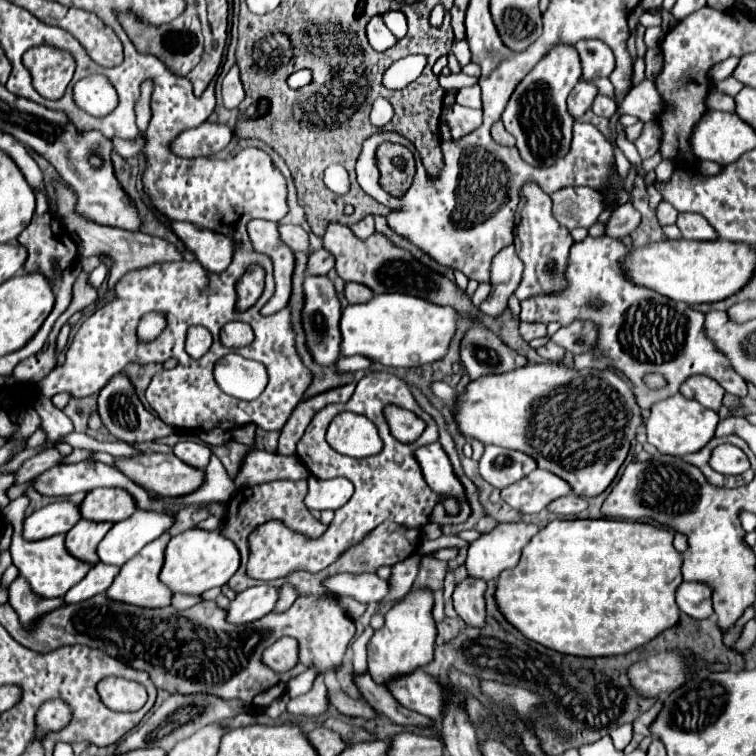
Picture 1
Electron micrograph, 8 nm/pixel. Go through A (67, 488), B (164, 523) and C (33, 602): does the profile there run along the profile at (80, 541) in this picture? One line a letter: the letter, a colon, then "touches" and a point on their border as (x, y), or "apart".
A: apart
B: touches (101, 540)
C: apart

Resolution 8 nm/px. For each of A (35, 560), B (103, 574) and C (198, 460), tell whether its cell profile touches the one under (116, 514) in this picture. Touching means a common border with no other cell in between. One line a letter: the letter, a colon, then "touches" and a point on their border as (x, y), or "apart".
A: apart
B: apart
C: apart

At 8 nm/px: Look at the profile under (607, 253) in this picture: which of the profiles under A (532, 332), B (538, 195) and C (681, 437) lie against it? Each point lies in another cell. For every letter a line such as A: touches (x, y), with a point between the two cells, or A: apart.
A: touches (533, 322)
B: touches (565, 277)
C: touches (664, 399)

